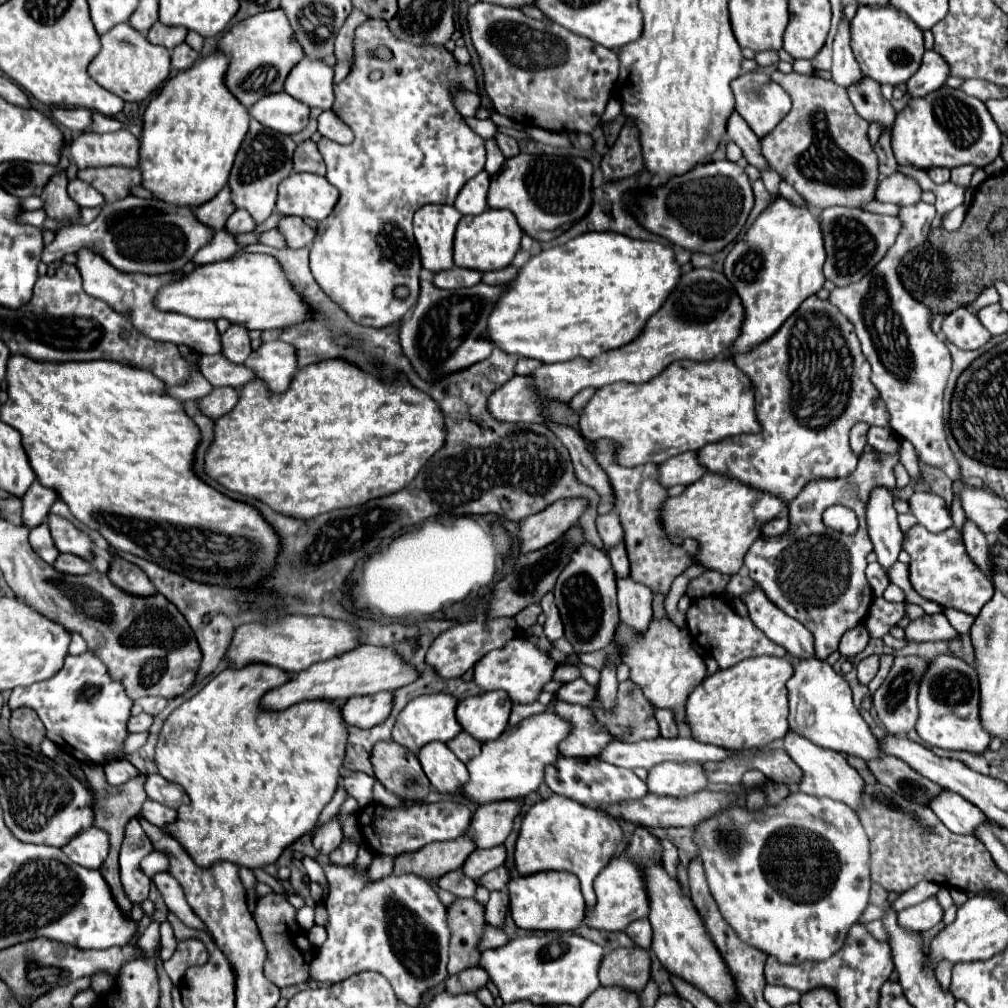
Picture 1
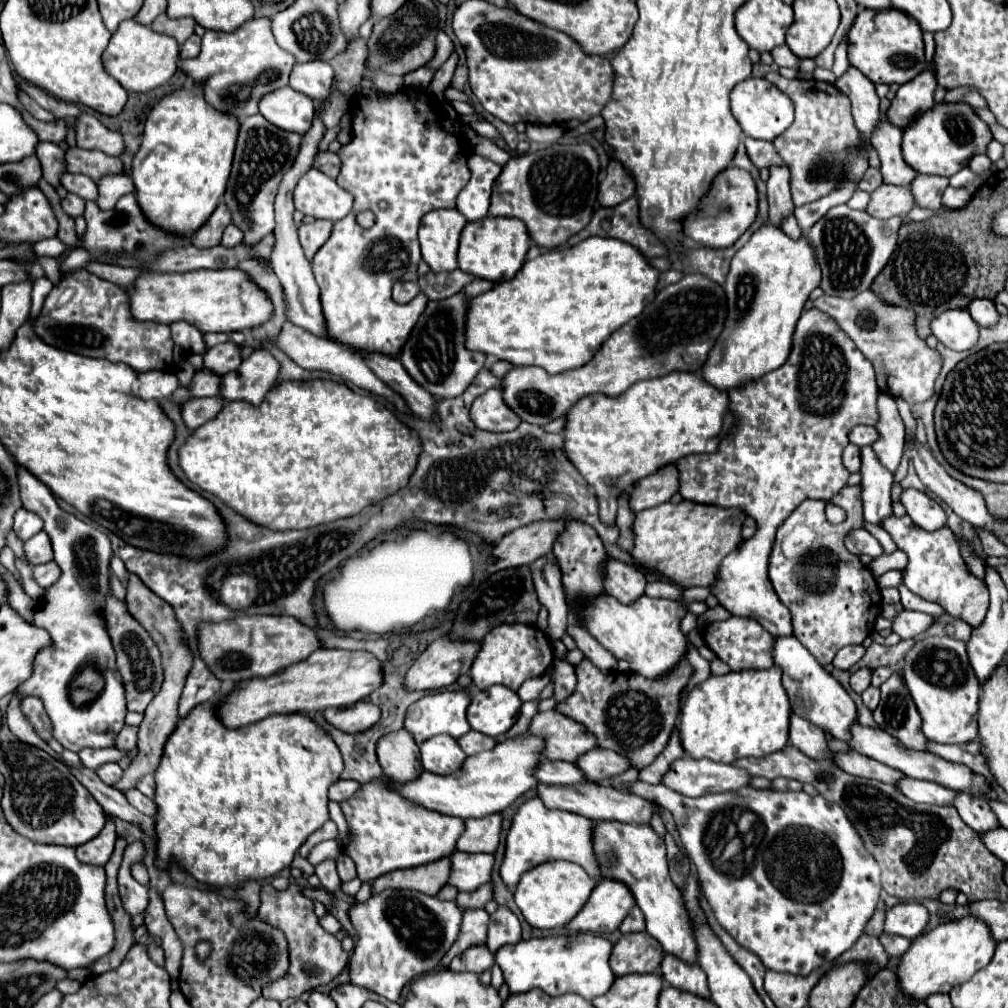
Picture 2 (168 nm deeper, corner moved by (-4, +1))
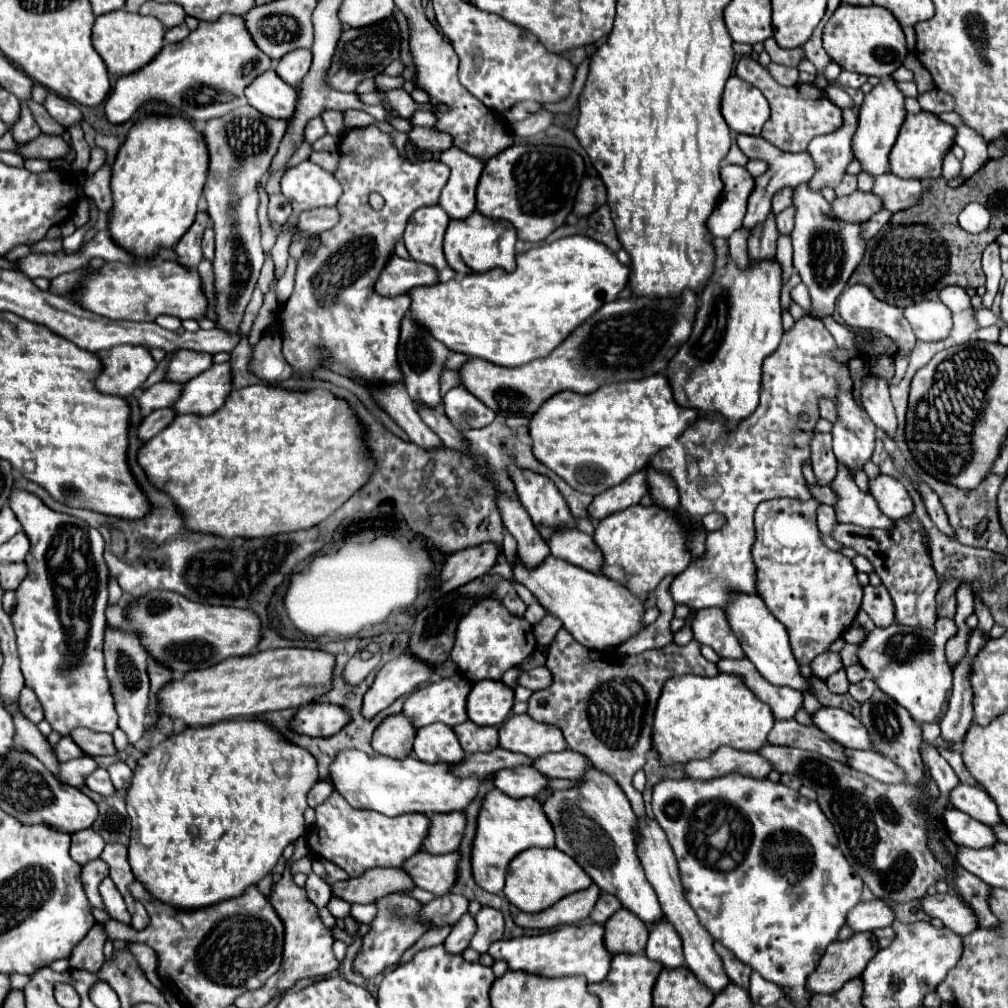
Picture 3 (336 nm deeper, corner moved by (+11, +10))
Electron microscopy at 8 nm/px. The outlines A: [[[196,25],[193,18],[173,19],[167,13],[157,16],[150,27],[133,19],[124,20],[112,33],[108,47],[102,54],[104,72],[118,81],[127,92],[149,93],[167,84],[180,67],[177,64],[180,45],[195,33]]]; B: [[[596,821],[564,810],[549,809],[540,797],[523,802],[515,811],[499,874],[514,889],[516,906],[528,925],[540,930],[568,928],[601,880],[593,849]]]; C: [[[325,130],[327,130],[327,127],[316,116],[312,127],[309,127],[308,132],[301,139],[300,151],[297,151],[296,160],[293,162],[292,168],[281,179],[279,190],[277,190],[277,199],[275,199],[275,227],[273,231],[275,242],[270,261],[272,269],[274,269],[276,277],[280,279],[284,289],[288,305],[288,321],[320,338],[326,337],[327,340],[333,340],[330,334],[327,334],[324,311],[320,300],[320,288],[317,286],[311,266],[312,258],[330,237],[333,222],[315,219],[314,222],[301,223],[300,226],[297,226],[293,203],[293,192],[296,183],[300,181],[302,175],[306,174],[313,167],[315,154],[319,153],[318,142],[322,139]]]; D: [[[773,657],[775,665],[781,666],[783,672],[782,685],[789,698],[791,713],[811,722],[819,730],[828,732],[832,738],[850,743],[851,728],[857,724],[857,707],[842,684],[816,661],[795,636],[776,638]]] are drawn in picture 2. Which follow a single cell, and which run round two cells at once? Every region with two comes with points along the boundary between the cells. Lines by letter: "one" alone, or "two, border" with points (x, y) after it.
A: two, border (148, 27), (157, 33), (170, 35), (179, 45)
B: two, border (597, 880), (577, 863), (554, 859), (543, 861), (529, 869), (514, 888)
C: two, border (297, 226), (298, 241), (304, 256), (310, 261)
D: one

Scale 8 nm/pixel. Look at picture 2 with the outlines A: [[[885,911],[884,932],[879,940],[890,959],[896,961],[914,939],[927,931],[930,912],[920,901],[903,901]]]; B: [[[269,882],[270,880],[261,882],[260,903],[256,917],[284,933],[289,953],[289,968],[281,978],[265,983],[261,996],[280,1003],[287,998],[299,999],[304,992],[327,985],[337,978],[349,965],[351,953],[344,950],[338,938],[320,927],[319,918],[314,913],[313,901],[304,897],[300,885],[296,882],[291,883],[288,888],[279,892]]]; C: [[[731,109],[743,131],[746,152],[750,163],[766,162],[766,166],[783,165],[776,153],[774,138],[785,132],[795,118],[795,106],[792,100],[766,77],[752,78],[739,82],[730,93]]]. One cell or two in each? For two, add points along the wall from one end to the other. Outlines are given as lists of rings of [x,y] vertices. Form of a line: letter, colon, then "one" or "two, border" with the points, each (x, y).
A: two, border (884, 931), (899, 934), (912, 940)
B: one
C: two, border (744, 136), (748, 135), (757, 139), (772, 141)

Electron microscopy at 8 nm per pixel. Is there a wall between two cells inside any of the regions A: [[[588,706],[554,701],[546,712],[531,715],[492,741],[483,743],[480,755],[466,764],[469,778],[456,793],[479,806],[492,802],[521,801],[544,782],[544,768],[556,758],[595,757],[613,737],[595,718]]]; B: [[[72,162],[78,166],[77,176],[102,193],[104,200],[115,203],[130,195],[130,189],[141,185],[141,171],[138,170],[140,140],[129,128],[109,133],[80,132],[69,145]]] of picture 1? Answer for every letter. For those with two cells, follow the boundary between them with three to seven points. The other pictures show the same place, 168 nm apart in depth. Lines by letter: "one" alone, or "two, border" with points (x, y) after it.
A: two, border (549, 709), (563, 719), (570, 727), (567, 735), (558, 744), (560, 755)
B: two, border (137, 168), (122, 165), (96, 165), (79, 170)

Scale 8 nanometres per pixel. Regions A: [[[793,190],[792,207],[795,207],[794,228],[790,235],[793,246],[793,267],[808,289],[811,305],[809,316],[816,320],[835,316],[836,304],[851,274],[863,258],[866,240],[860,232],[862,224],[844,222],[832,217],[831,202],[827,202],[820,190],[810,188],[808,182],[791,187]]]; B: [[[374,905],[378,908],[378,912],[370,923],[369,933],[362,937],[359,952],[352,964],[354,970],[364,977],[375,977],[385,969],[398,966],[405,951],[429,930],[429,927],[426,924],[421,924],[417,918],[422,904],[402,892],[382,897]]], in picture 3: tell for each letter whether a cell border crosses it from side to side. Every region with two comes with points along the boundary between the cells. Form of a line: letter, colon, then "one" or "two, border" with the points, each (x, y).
A: one
B: one

